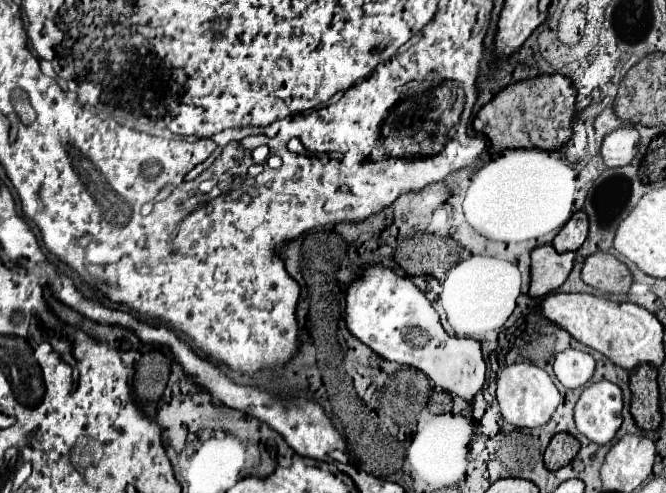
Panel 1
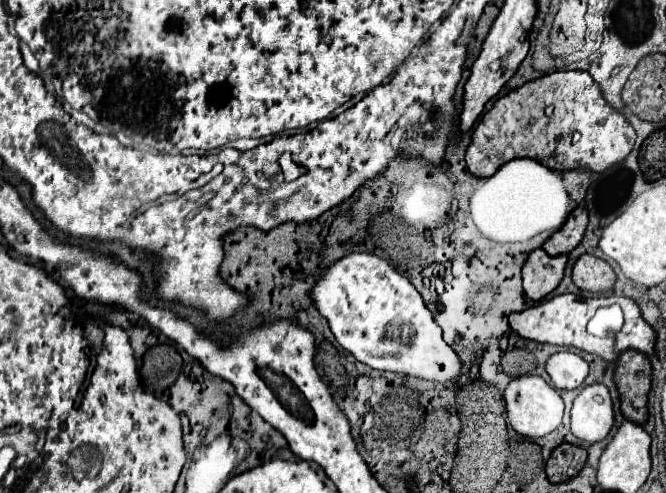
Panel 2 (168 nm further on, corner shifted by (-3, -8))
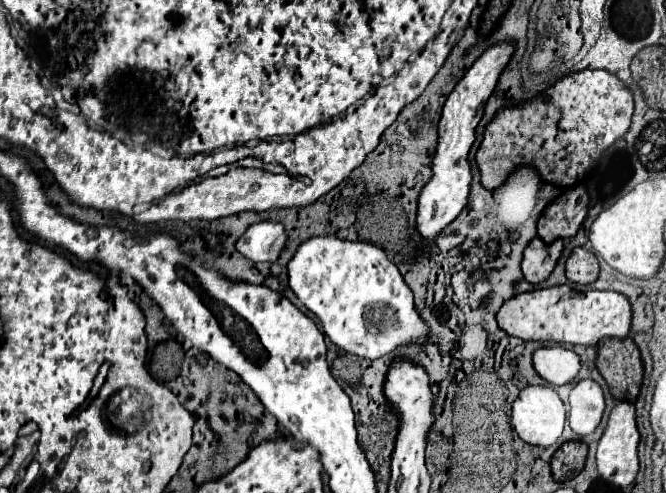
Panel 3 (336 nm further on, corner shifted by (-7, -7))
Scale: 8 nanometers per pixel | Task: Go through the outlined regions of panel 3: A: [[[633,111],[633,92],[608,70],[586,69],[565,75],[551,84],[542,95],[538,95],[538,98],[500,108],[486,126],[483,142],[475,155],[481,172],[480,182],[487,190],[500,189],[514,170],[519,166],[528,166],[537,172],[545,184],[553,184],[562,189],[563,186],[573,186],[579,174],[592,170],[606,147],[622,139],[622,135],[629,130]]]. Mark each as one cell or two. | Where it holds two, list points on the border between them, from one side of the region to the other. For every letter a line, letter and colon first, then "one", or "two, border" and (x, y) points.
A: one

